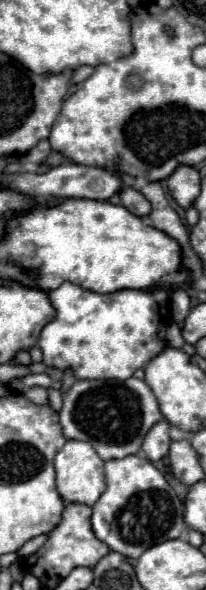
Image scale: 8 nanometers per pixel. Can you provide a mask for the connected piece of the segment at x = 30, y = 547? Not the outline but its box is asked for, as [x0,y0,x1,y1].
[16,534,48,560]

